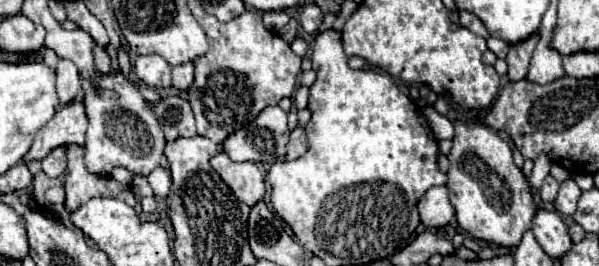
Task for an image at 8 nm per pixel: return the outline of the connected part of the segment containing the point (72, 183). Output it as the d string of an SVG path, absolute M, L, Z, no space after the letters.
M66 146L68 168L64 172L64 188L66 188L66 210L74 212L84 202L94 196L112 196L120 198L126 204L134 206L136 198L132 192L122 192L122 184L112 180L110 176L90 174L84 166L84 148L82 146Z

